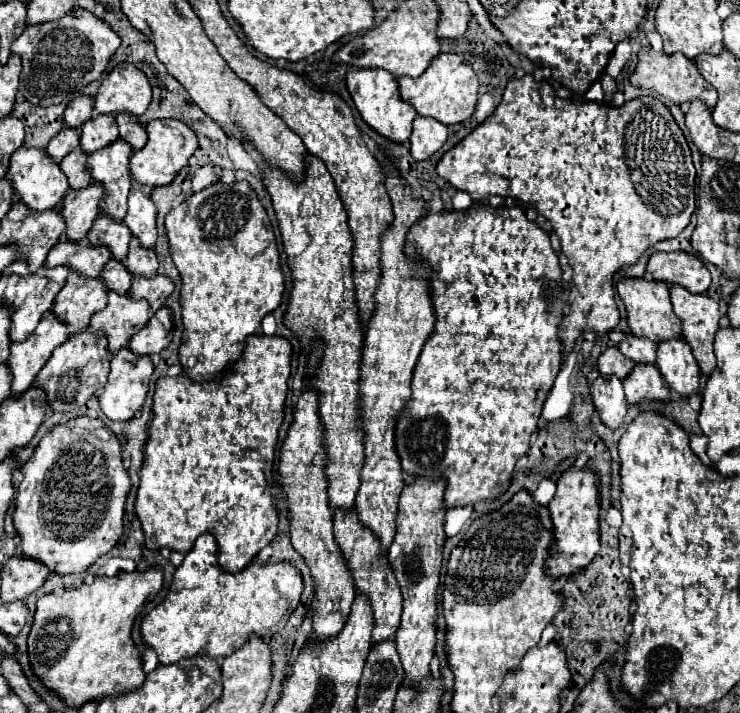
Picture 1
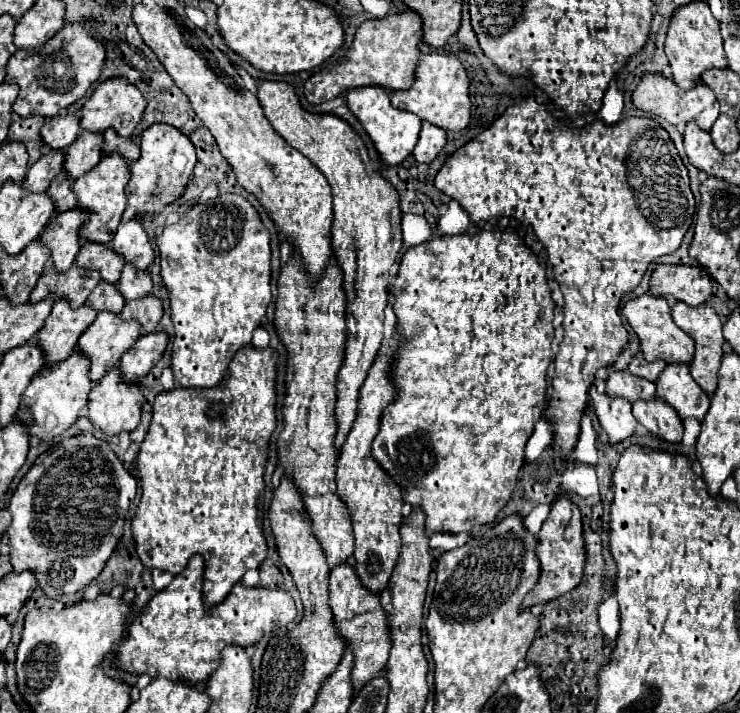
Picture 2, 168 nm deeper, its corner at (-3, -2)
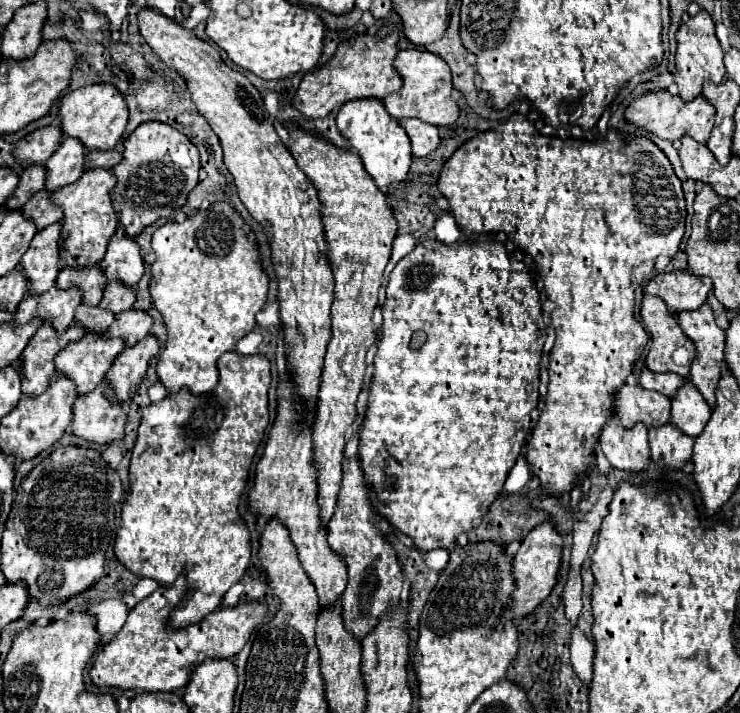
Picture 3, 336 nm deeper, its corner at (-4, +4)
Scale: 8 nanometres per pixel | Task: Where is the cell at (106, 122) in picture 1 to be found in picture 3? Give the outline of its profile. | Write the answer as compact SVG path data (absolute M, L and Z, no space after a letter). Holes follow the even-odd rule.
M63 138L61 146L45 162L47 168L45 188L55 192L65 184L75 182L85 170L85 154L87 148L83 146L83 142L79 142L79 138Z

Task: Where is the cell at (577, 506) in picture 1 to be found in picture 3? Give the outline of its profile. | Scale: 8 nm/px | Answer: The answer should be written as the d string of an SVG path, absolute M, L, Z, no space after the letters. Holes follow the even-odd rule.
M545 520L543 524L535 526L525 538L521 548L515 554L515 578L517 590L512 594L511 610L515 617L525 617L533 612L553 590L557 584L557 572L561 568L561 552L563 552L563 538L555 528L553 520Z

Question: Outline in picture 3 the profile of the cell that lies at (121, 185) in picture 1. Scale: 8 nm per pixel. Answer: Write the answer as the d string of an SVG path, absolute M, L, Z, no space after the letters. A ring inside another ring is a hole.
M107 168L85 170L83 176L53 192L53 202L63 208L63 230L61 230L61 268L63 266L93 266L99 264L111 236L117 230L119 216L111 206L111 190L115 188L115 174Z

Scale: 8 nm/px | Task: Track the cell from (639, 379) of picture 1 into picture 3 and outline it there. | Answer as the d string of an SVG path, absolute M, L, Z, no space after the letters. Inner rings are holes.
M667 422L649 428L649 446L651 458L663 468L681 468L691 458L693 438Z

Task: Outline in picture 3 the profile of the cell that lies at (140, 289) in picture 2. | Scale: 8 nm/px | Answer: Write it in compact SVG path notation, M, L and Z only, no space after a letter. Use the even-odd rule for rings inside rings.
M111 280L109 286L105 288L105 294L103 294L103 300L101 300L101 308L109 308L111 312L119 314L123 310L133 308L135 300L137 300L135 286L125 286L125 282Z

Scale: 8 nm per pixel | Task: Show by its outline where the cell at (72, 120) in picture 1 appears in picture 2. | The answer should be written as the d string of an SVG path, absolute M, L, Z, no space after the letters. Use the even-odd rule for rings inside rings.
M66 114L66 116L50 118L42 126L40 138L42 138L44 146L48 146L52 150L64 150L76 140L78 132L80 132L78 118L74 114Z

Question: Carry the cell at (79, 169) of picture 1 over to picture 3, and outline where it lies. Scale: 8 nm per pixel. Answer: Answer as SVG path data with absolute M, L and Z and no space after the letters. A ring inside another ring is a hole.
M39 190L25 206L23 206L25 214L31 214L31 218L35 218L35 224L39 228L47 228L49 224L55 224L63 218L63 210L59 206L55 206L51 202L51 192L49 190Z

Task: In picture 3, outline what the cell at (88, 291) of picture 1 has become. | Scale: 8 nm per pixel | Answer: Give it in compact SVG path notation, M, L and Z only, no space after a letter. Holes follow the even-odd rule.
M45 322L29 340L27 348L21 356L21 374L23 374L23 394L41 394L53 376L55 370L55 356L67 342L79 340L85 336L85 326L75 322L63 334L59 334L51 322Z

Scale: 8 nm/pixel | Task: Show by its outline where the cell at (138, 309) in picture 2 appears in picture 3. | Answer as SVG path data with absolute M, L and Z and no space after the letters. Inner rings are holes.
M131 308L131 310L121 312L115 318L111 328L107 330L107 336L109 338L121 336L127 346L133 346L133 344L137 344L139 340L143 340L149 334L151 326L153 326L153 318L151 318L149 312Z

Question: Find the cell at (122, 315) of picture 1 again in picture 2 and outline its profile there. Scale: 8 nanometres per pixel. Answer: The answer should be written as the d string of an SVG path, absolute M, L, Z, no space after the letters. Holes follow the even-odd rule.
M100 312L90 328L78 340L78 352L90 360L90 380L96 384L120 364L126 350L140 338L140 326L130 320L124 322L118 314Z

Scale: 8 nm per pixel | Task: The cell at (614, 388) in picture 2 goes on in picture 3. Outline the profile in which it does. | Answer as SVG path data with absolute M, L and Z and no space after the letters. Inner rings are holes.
M623 384L613 394L615 410L623 422L623 426L633 426L635 422L643 422L647 428L651 422L659 426L659 422L669 420L671 402L663 394L655 390L647 390L641 384Z

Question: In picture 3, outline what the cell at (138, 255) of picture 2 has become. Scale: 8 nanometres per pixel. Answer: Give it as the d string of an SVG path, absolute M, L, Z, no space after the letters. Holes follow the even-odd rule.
M115 234L107 246L107 254L101 262L101 268L105 270L109 280L121 278L125 284L135 286L145 272L141 246L135 242L135 238L127 234L123 236Z

